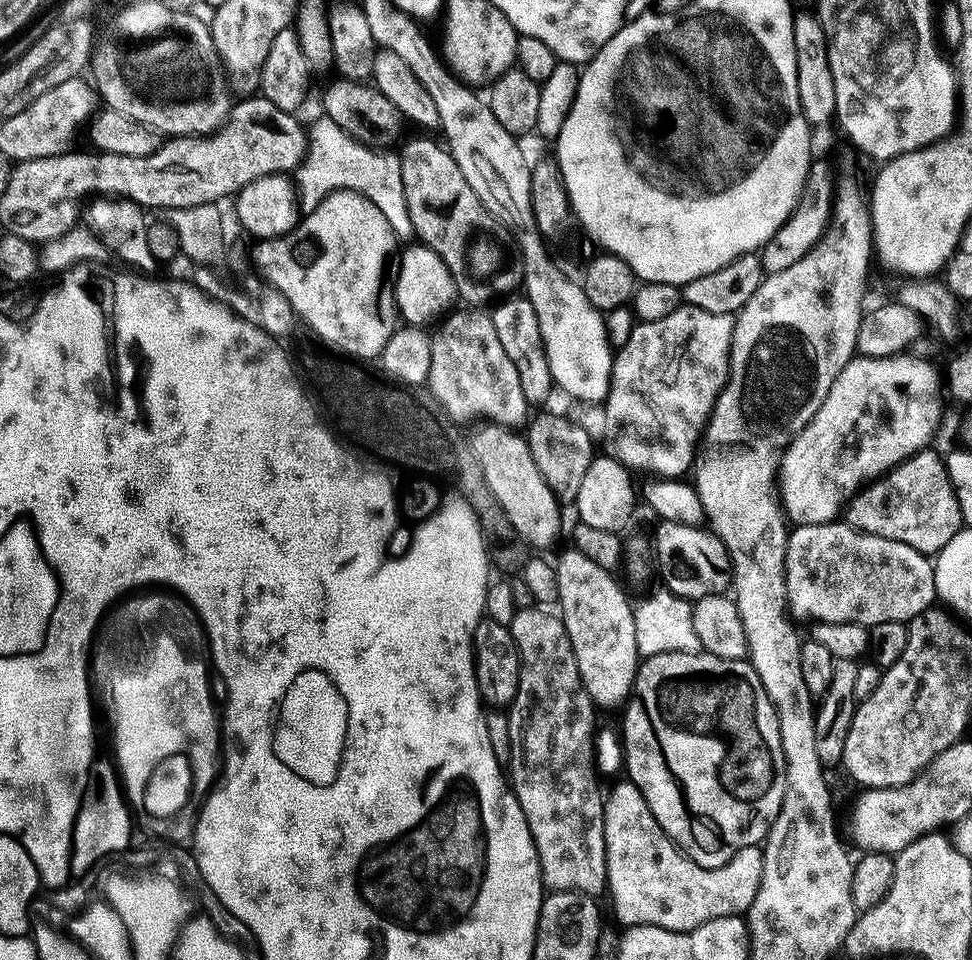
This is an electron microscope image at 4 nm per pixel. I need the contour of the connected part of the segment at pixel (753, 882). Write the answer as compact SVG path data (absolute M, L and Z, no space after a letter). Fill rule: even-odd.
M630 782L623 783L614 785L612 793L609 791L604 801L604 841L606 842L606 870L608 871L606 892L609 897L612 895L612 908L616 911L617 918L624 923L624 926L649 924L650 926L665 928L671 932L688 932L692 928L697 928L706 922L717 920L723 916L740 916L747 913L748 908L754 902L754 894L758 894L758 886L762 878L762 866L764 865L763 851L757 846L746 846L742 850L738 850L730 858L730 862L726 862L717 868L703 868L698 862L694 862L689 856L685 856L676 847L676 843L662 830L662 826L658 826L654 814L650 814L650 806L646 806L646 798L642 798L642 790L638 790L638 786L634 786Z

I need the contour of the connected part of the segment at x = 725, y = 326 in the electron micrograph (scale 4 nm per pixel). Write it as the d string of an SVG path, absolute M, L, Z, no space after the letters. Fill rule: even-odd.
M684 304L675 308L666 318L646 320L637 323L626 344L615 353L612 361L612 377L608 383L608 398L603 401L604 408L604 440L608 443L607 451L620 464L626 465L633 473L653 472L656 478L680 478L683 472L692 464L692 459L697 459L698 445L708 427L708 420L712 417L714 406L722 394L728 381L728 369L732 363L732 335L734 334L735 319L726 314L710 314L710 310L698 310L694 306Z

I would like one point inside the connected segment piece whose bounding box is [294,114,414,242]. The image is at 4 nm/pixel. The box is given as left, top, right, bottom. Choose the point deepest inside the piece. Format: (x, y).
(333, 160)

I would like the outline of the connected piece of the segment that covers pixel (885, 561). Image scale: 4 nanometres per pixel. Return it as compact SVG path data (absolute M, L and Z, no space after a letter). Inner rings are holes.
M847 522L802 524L793 527L788 533L788 542L784 547L784 578L786 608L791 619L796 622L858 622L865 626L878 622L907 622L933 607L938 600L934 564L925 553L914 550L914 546L906 546L904 542L894 542L890 538L860 532L851 528Z

